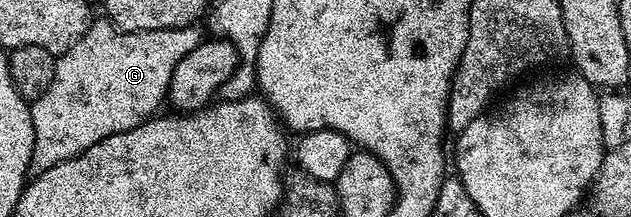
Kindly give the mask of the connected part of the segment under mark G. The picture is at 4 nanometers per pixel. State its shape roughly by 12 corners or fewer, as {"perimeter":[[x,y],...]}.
{"perimeter":[[93,21],[31,103],[31,173],[165,105],[193,24]]}

